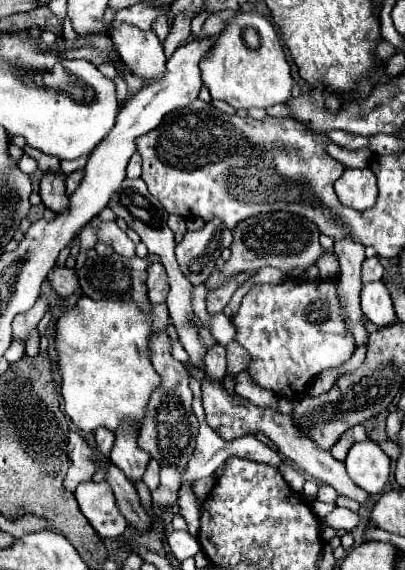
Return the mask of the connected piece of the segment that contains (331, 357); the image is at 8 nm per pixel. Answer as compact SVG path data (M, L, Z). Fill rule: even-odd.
M283 281L279 285L255 285L241 301L239 313L233 319L233 325L237 327L237 341L241 347L245 347L251 355L251 367L249 375L253 381L265 389L275 391L281 397L299 399L305 395L307 385L315 375L319 375L325 369L339 367L347 363L355 351L353 335L347 329L347 323L343 317L341 301L337 301L337 281Z

